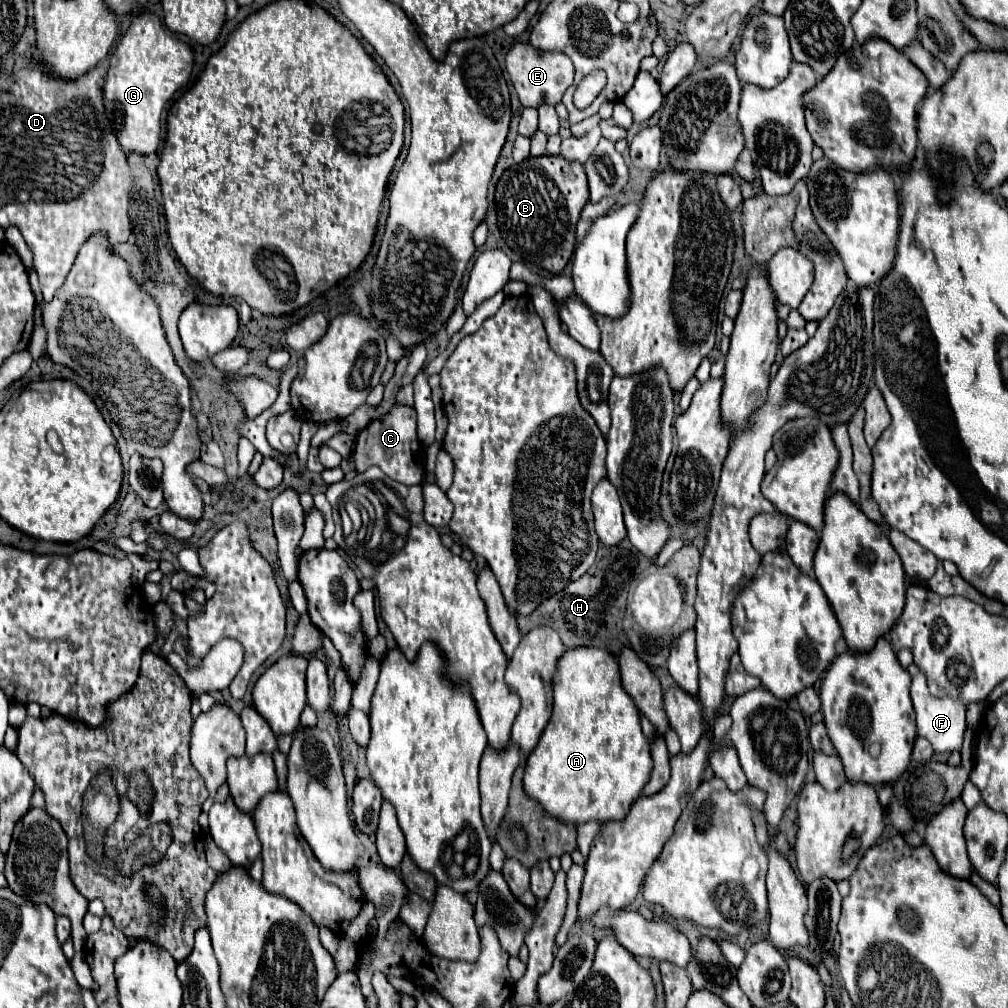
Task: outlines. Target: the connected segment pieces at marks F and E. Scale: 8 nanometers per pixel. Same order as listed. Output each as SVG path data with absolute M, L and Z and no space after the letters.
M909 665L909 673L911 673L911 701L915 707L915 719L917 719L917 735L925 737L935 753L951 753L951 751L959 751L961 743L963 743L963 733L965 733L965 711L967 707L961 701L951 701L949 697L931 697L929 689L927 689L927 679L925 673L917 667L917 665Z
M515 43L507 53L507 71L513 79L513 85L517 89L517 95L523 103L523 107L539 107L539 105L557 105L567 91L567 87L573 83L575 69L571 65L571 59L563 53L551 53L551 51L537 51L531 45Z

